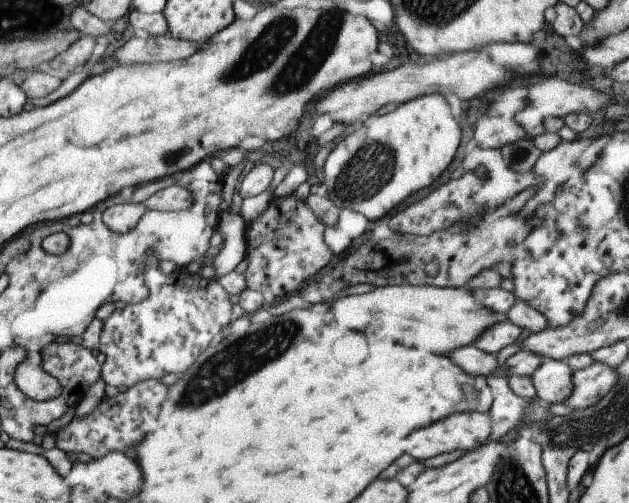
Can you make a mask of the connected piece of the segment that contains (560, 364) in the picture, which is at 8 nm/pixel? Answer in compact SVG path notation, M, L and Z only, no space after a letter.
M543 359L531 378L536 397L550 405L564 402L572 392L572 370L566 359Z

